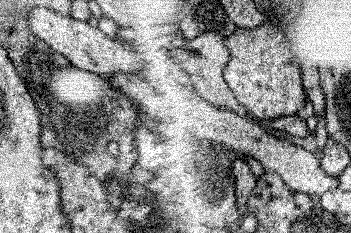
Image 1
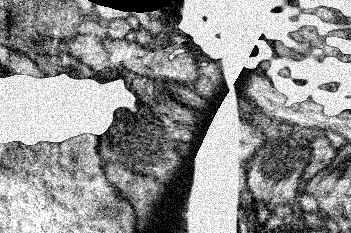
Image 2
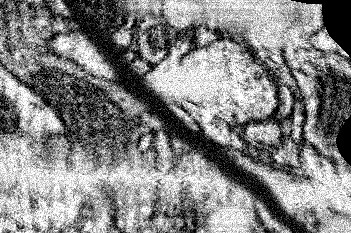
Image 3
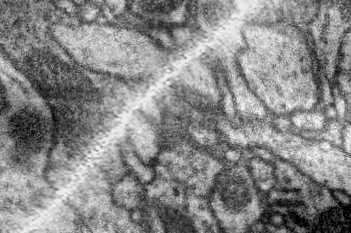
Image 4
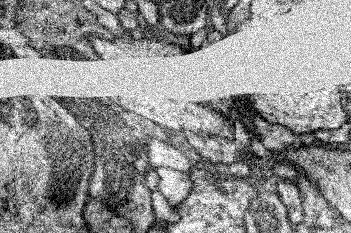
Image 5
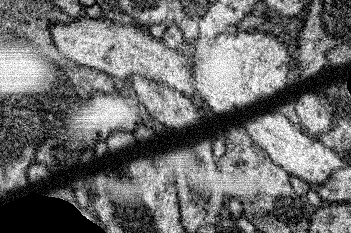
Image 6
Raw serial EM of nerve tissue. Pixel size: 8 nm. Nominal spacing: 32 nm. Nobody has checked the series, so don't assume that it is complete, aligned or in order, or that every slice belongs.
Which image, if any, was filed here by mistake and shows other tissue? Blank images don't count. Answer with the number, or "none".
none

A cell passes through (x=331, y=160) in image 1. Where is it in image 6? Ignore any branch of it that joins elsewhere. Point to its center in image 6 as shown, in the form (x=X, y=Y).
(x=314, y=113)

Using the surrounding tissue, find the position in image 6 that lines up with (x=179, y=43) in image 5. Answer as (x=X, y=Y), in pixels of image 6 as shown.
(x=139, y=28)

